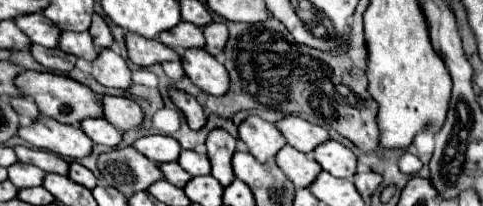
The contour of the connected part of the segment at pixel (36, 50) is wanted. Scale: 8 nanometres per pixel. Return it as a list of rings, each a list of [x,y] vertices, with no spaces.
[[[37,44],[31,46],[31,54],[47,70],[59,70],[59,72],[73,70],[75,60],[77,60],[75,56],[65,54],[63,50],[49,50],[49,48],[43,48],[43,46],[37,46]]]

